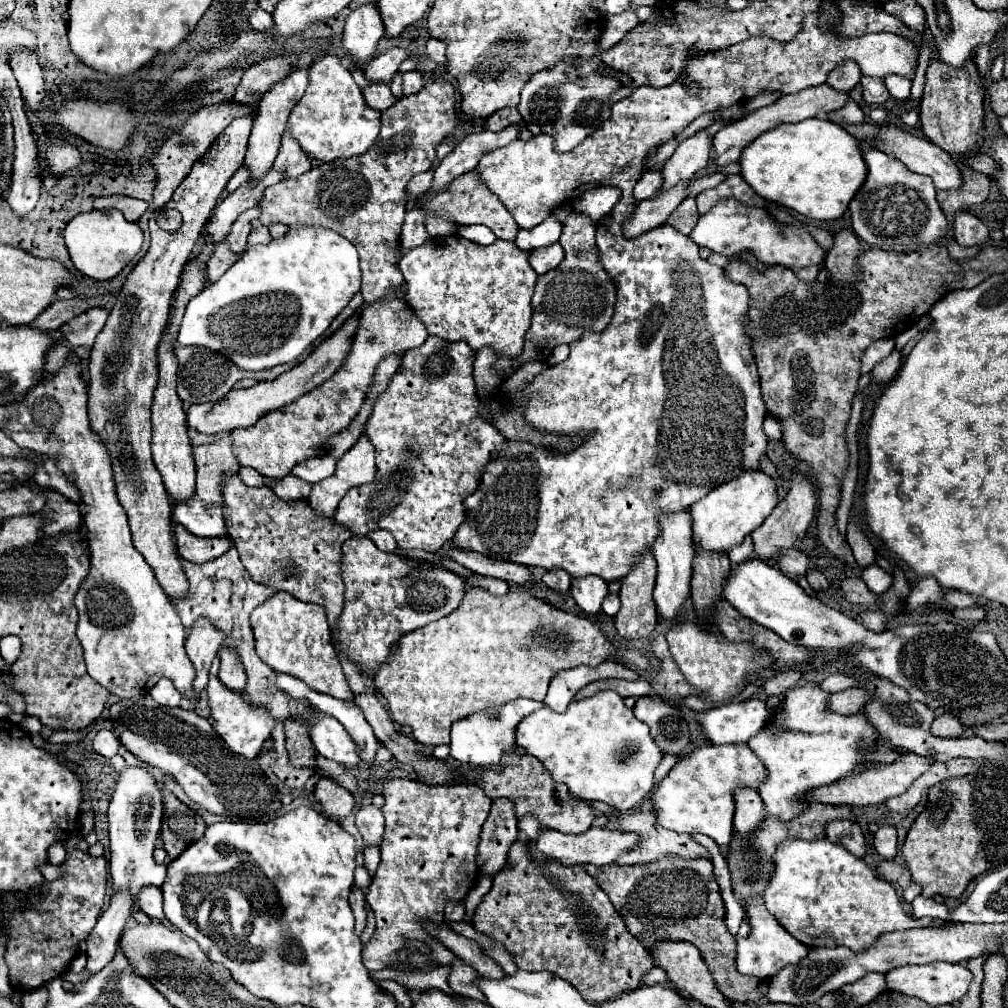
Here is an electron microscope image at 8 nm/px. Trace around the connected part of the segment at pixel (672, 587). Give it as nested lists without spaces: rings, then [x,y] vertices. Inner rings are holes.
[[[676,511],[660,515],[658,519],[660,533],[652,545],[654,559],[658,563],[658,577],[656,577],[656,589],[654,589],[654,601],[658,607],[658,615],[664,619],[674,619],[684,603],[684,599],[690,595],[690,577],[692,577],[692,557],[694,557],[694,545],[692,545],[692,517],[690,511]]]

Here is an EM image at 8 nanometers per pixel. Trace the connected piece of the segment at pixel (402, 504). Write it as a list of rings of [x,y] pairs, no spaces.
[[[428,337],[420,347],[406,351],[400,371],[394,373],[386,391],[378,397],[366,423],[366,433],[376,447],[376,479],[352,487],[342,497],[334,515],[340,525],[346,525],[356,535],[386,529],[394,535],[402,551],[440,551],[444,543],[452,541],[464,523],[462,501],[478,487],[484,465],[500,453],[504,443],[504,437],[488,421],[478,417],[472,363],[474,355],[466,343],[446,343],[440,337]]]

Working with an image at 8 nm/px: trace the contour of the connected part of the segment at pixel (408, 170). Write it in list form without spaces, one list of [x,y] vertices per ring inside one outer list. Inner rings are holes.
[[[430,75],[420,93],[401,97],[382,111],[378,141],[362,157],[322,163],[300,177],[268,187],[258,201],[260,219],[256,225],[286,223],[288,227],[322,225],[336,229],[360,253],[364,303],[382,301],[388,293],[394,293],[404,303],[406,283],[398,269],[398,259],[402,257],[400,231],[406,215],[406,185],[414,175],[432,167],[436,145],[460,129],[462,121],[456,115],[454,101],[454,87],[444,77]]]

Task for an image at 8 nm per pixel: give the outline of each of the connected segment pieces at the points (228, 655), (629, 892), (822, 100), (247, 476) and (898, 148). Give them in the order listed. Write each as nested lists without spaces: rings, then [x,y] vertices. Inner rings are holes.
[[[222,649],[220,651],[220,659],[222,659],[222,665],[220,665],[220,681],[230,687],[230,689],[238,689],[238,691],[244,691],[244,685],[246,685],[246,671],[244,671],[244,665],[242,665],[242,659],[238,657],[238,653],[234,653],[234,649]]]
[[[668,855],[644,865],[608,865],[600,869],[594,865],[584,865],[584,869],[590,877],[598,879],[600,887],[606,891],[612,905],[624,919],[628,931],[644,945],[650,945],[650,941],[690,941],[698,947],[718,989],[726,997],[746,1003],[758,1001],[766,995],[766,981],[754,981],[736,973],[736,939],[726,929],[724,919],[718,917],[726,915],[726,911],[710,859],[682,859]]]
[[[822,83],[818,87],[810,87],[806,91],[798,91],[794,95],[782,95],[776,103],[766,105],[754,113],[748,113],[742,121],[734,121],[726,127],[722,127],[716,135],[714,135],[714,151],[716,151],[716,161],[718,165],[728,165],[738,161],[742,149],[746,147],[746,143],[750,143],[752,139],[756,139],[760,133],[780,125],[780,123],[798,123],[810,117],[820,117],[824,113],[836,111],[840,107],[844,107],[850,101],[850,91],[838,91],[834,87],[830,87],[828,83]]]
[[[242,467],[240,469],[240,479],[244,481],[244,485],[248,487],[262,487],[264,485],[264,477],[256,473],[256,469],[250,469],[250,467]]]
[[[884,125],[884,131],[880,137],[876,137],[880,143],[872,143],[874,147],[890,153],[890,155],[896,155],[908,169],[912,169],[914,173],[922,173],[922,175],[928,175],[932,177],[934,181],[934,187],[936,189],[960,189],[962,187],[962,173],[960,173],[960,167],[952,161],[952,157],[940,149],[938,145],[930,143],[928,139],[920,139],[904,129],[898,129],[894,125]]]

